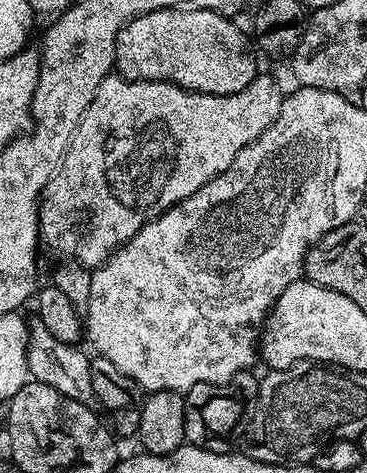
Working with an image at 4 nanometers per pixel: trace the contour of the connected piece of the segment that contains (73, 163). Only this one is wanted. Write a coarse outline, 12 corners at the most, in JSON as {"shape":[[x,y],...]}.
{"shape":[[99,85],[37,208],[100,267],[277,120],[230,95]]}

